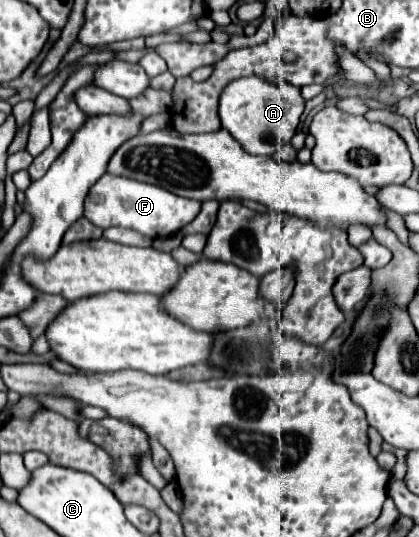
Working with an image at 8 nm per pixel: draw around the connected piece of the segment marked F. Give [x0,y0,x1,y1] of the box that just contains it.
[84,173,200,237]

